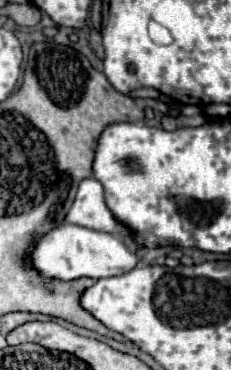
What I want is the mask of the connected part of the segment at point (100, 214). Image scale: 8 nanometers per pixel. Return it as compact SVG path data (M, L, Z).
M85 178L79 184L77 198L71 206L71 210L65 214L65 222L79 224L93 230L103 230L109 234L117 234L125 240L125 228L113 220L105 200L103 200L103 188L97 180Z

